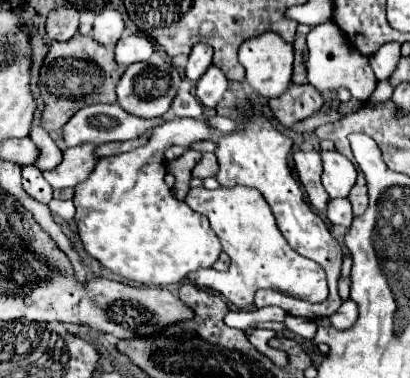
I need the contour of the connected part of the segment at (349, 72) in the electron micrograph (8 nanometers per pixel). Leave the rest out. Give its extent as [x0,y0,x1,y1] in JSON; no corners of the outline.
[307,22,377,102]

